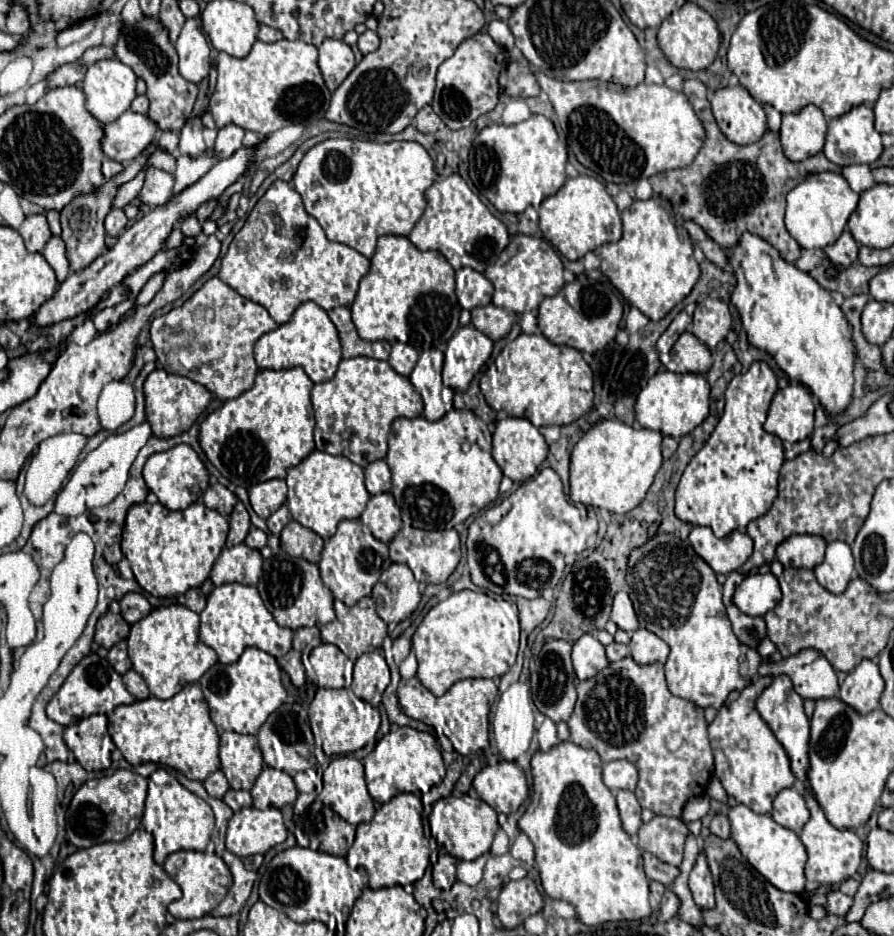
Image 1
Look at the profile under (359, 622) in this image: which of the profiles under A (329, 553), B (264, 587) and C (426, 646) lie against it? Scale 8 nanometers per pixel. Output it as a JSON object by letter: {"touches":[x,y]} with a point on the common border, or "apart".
{"A":{"touches":[351,605]},"B":{"touches":[335,615]},"C":"apart"}

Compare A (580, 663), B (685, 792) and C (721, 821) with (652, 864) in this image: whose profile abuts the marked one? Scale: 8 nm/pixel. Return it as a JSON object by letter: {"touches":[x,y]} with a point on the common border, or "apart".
{"A":"apart","B":"apart","C":"apart"}

